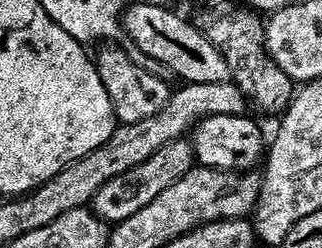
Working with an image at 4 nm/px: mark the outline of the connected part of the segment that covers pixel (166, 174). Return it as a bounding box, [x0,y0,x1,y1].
[90,139,195,223]

